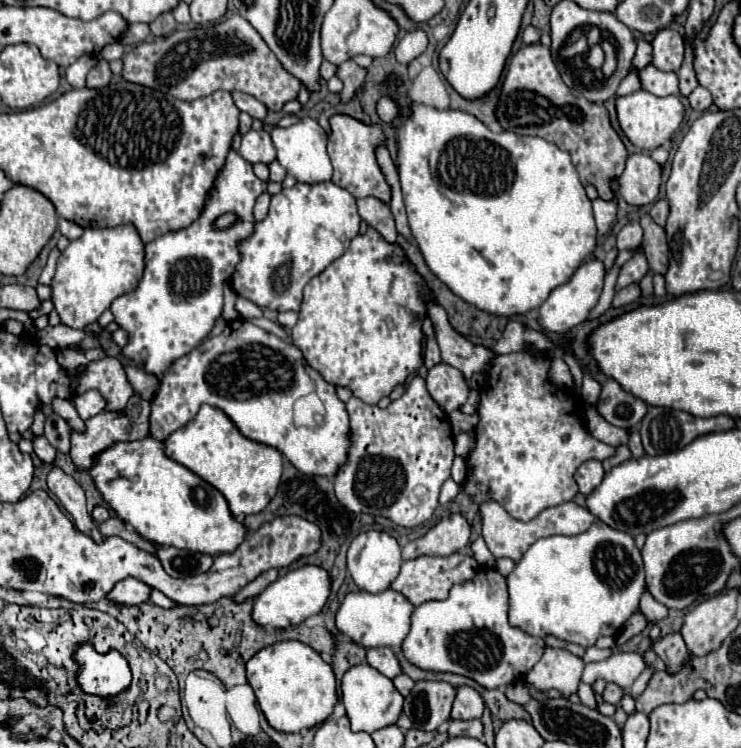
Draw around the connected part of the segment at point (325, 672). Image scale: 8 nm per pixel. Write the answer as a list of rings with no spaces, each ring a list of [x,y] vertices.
[[[287,640],[279,642],[273,646],[263,648],[257,652],[249,662],[247,662],[247,680],[251,688],[255,690],[257,702],[269,720],[269,724],[279,730],[279,732],[301,732],[303,728],[313,728],[317,724],[323,724],[331,714],[337,704],[337,682],[331,664],[327,664],[319,652],[315,652],[311,646],[297,642],[297,640]]]

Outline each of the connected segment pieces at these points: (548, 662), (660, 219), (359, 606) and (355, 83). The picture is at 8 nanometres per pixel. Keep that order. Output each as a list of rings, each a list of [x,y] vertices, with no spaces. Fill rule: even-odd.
[[[547,648],[541,660],[527,672],[525,680],[541,692],[547,692],[551,688],[563,692],[563,698],[569,698],[577,692],[577,686],[581,682],[585,662],[559,648]]]
[[[657,200],[653,206],[651,206],[651,218],[659,224],[659,226],[665,226],[665,220],[667,220],[667,214],[669,214],[669,202],[667,200]]]
[[[385,590],[379,594],[369,594],[369,592],[353,592],[347,594],[343,604],[337,610],[337,628],[349,636],[353,642],[361,644],[363,648],[373,648],[373,646],[401,646],[403,638],[409,634],[411,628],[411,614],[415,606],[399,592],[395,590]]]
[[[347,60],[347,62],[343,62],[343,64],[339,64],[339,70],[337,70],[337,76],[343,80],[343,84],[345,84],[345,88],[341,90],[341,102],[349,102],[353,96],[355,96],[355,92],[357,92],[357,88],[363,84],[363,80],[365,80],[365,76],[367,76],[367,70],[365,68],[361,68],[361,66],[357,66],[353,60]]]

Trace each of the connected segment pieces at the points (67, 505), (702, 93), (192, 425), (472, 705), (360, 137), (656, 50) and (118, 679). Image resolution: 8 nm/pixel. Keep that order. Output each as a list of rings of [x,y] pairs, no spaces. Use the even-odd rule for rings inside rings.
[[[55,468],[55,470],[51,472],[49,482],[53,482],[53,484],[47,484],[49,490],[61,500],[63,508],[71,514],[71,518],[73,518],[77,530],[83,532],[83,534],[87,534],[87,536],[93,538],[95,542],[103,542],[103,534],[99,532],[99,528],[93,524],[91,516],[87,514],[83,488],[81,488],[71,476],[65,474],[65,472],[59,470],[59,468]]]
[[[697,86],[697,88],[689,94],[689,104],[691,104],[693,110],[697,110],[697,112],[705,112],[705,110],[713,104],[713,100],[711,100],[711,92],[705,90],[703,86]]]
[[[203,404],[185,428],[165,440],[165,454],[215,486],[227,498],[233,516],[261,512],[275,496],[283,470],[283,456],[277,448],[245,438],[223,410],[209,404]]]
[[[461,686],[461,688],[457,688],[457,698],[455,698],[453,710],[451,710],[451,720],[481,718],[483,708],[485,708],[483,698],[473,688]]]
[[[333,116],[331,118],[331,134],[329,134],[329,144],[327,144],[327,152],[329,158],[333,162],[333,182],[341,188],[345,188],[349,194],[353,194],[355,198],[367,198],[367,196],[375,196],[383,202],[391,200],[391,190],[383,178],[383,174],[379,172],[379,166],[375,162],[375,152],[373,148],[377,144],[383,142],[383,132],[381,126],[367,126],[351,116]]]
[[[665,28],[657,32],[651,44],[653,44],[653,66],[665,72],[677,72],[683,62],[683,52],[685,52],[681,34]]]
[[[85,644],[75,652],[75,660],[79,662],[77,682],[87,694],[115,696],[131,682],[127,660],[115,650],[99,654],[91,644]]]

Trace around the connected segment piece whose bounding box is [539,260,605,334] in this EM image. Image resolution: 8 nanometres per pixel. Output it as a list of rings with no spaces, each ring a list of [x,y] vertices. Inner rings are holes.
[[[589,260],[589,262],[585,262],[573,274],[573,278],[567,284],[557,286],[549,294],[549,298],[541,304],[541,308],[539,308],[539,324],[541,324],[541,328],[547,330],[547,332],[561,334],[561,332],[567,332],[573,326],[581,324],[589,316],[591,308],[599,300],[599,294],[603,290],[603,278],[605,278],[605,268],[603,268],[603,262],[601,260]]]

